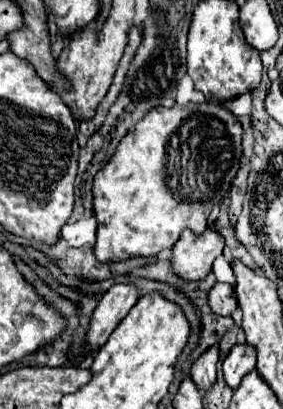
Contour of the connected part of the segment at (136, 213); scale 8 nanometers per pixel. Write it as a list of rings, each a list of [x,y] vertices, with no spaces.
[[[205,103],[199,105],[201,111],[193,111],[193,105],[173,105],[173,107],[155,107],[149,111],[131,133],[127,133],[121,141],[113,157],[107,161],[103,169],[95,175],[93,181],[93,209],[97,215],[97,241],[95,241],[95,257],[103,263],[121,261],[137,255],[157,255],[159,251],[173,247],[173,269],[183,279],[203,279],[207,271],[211,271],[213,261],[223,253],[225,239],[219,235],[215,223],[209,223],[209,215],[213,207],[225,199],[231,181],[239,171],[239,161],[243,155],[241,139],[243,129],[235,115],[223,103]]]

